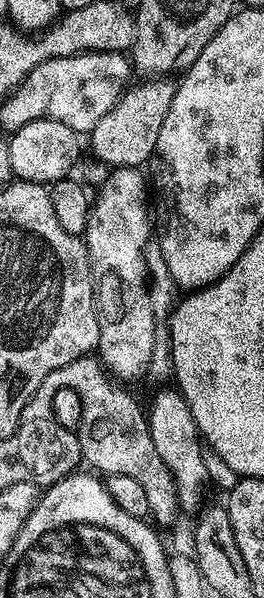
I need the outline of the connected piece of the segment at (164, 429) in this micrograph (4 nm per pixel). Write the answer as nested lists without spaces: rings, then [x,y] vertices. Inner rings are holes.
[[[170,386],[155,394],[151,406],[148,406],[147,418],[152,444],[155,445],[156,452],[160,453],[160,458],[173,472],[179,505],[184,508],[196,503],[199,505],[203,501],[202,483],[206,484],[209,481],[209,474],[204,444],[187,402],[175,387]]]

